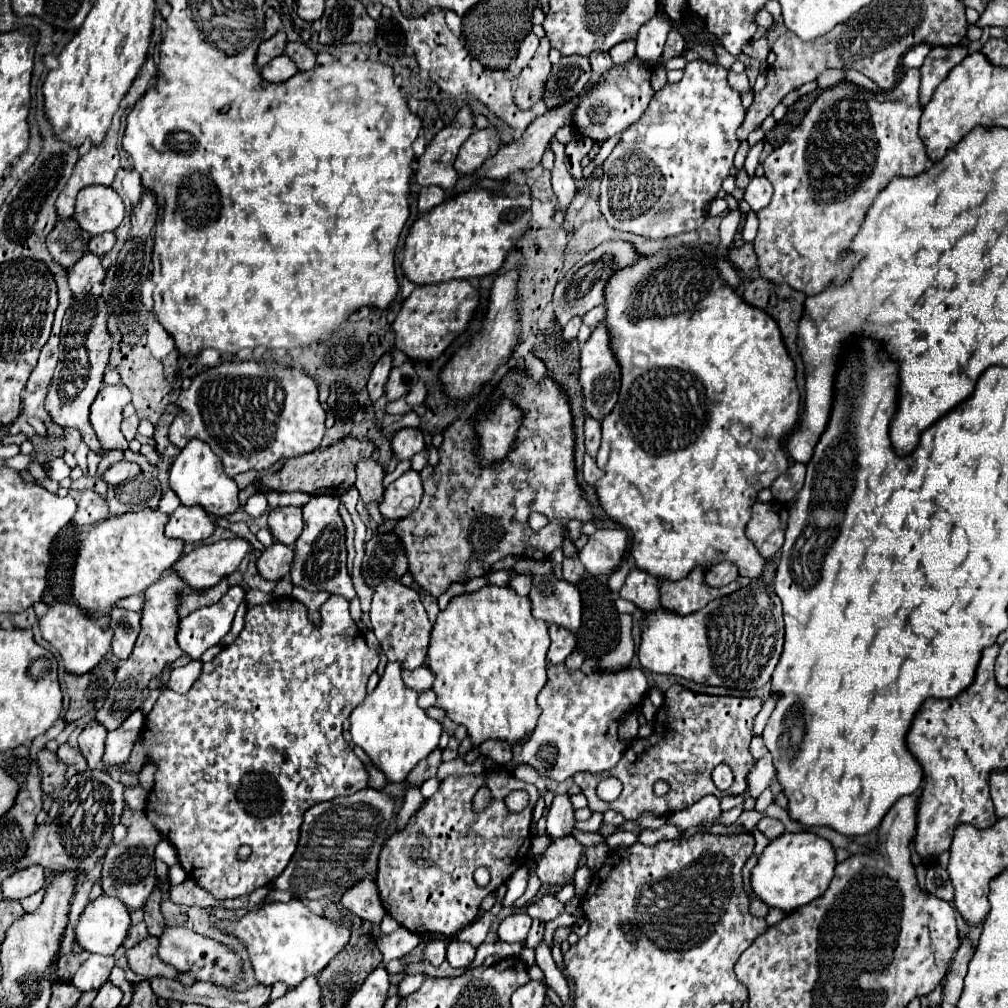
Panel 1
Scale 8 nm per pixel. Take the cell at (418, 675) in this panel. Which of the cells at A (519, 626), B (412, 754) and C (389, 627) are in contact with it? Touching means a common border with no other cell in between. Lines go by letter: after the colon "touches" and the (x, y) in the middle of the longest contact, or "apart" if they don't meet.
A: touches (433, 677)
B: touches (405, 684)
C: touches (412, 668)

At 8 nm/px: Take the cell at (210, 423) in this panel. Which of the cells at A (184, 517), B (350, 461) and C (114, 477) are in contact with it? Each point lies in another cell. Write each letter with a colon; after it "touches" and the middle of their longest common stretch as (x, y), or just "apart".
A: apart
B: touches (303, 454)
C: apart

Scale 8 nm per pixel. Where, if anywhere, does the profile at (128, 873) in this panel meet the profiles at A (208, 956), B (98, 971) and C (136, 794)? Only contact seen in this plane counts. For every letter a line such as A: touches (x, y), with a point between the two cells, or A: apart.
A: apart
B: apart
C: touches (134, 809)

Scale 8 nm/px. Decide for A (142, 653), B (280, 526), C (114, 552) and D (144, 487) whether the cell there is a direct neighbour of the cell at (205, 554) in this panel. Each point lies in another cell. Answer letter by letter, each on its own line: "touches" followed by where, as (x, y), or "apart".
A: touches (179, 577)
B: apart
C: touches (175, 561)
D: apart

